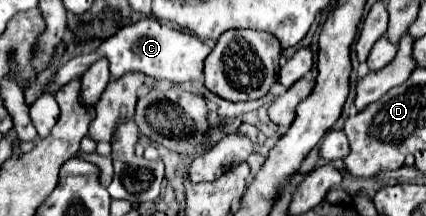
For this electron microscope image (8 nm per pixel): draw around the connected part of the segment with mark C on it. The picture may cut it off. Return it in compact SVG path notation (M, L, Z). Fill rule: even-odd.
M145 17L133 25L119 29L113 37L109 37L105 43L101 43L101 47L97 51L73 57L65 65L59 65L59 69L55 71L55 75L51 77L51 81L47 85L47 91L49 93L59 91L71 79L81 77L85 73L85 69L101 57L109 59L113 79L121 77L127 71L143 71L147 77L167 79L171 83L189 83L203 75L203 61L209 55L209 51L211 51L209 45L199 41L195 35L171 29L167 25L161 25L157 19Z

